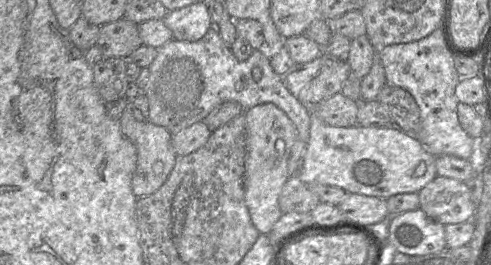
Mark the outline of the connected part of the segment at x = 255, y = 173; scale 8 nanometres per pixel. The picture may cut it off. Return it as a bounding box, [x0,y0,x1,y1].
[244,103,298,234]

